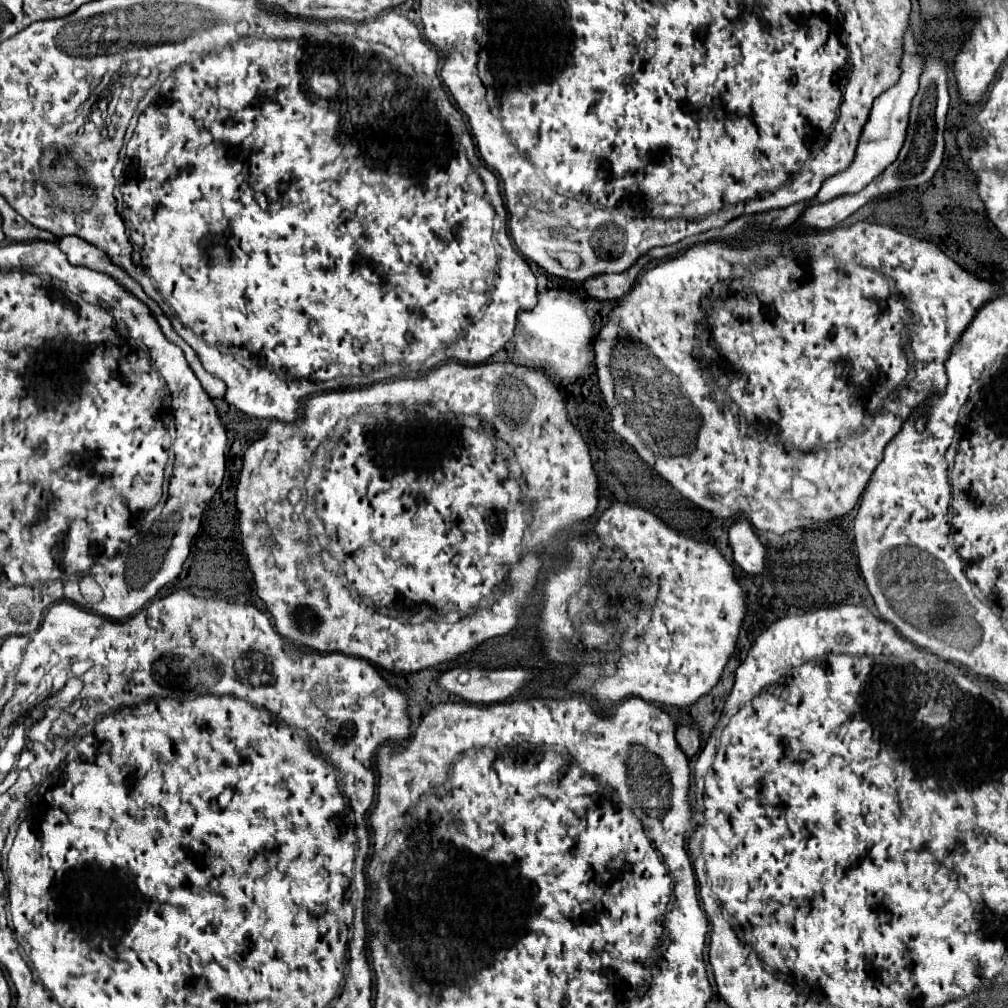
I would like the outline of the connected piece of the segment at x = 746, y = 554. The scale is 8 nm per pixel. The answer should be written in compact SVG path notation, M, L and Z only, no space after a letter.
M738 518L730 530L728 530L728 542L732 546L734 552L734 560L738 562L738 566L748 572L748 574L760 574L764 570L764 556L766 550L762 546L762 542L758 540L758 536L752 530L752 524L748 524L748 520Z

